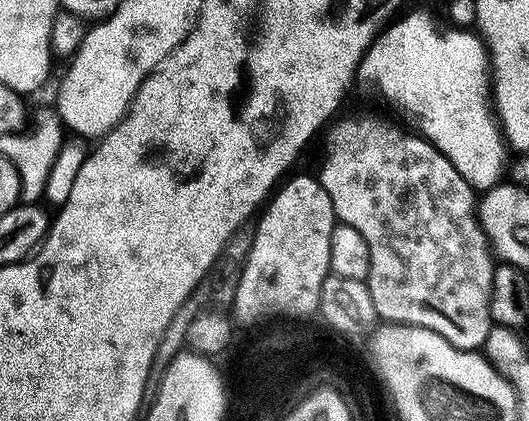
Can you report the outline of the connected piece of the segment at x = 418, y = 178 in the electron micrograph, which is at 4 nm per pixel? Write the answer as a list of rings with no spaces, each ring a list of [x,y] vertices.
[[[348,116],[345,120],[340,118],[335,121],[334,127],[327,133],[327,136],[328,141],[324,144],[325,168],[318,172],[318,179],[320,185],[326,190],[326,194],[330,194],[330,198],[334,202],[337,221],[358,230],[362,234],[362,238],[366,238],[366,246],[370,246],[372,272],[368,275],[366,283],[374,298],[377,313],[388,322],[403,322],[413,324],[416,328],[430,330],[442,338],[446,338],[446,342],[450,342],[459,352],[480,352],[484,343],[490,338],[494,327],[490,314],[490,302],[498,260],[489,245],[487,234],[480,227],[476,189],[469,186],[466,178],[462,178],[462,174],[458,174],[455,166],[433,144],[429,144],[427,140],[416,134],[407,136],[402,129],[391,128],[384,120],[367,120],[364,116]]]

